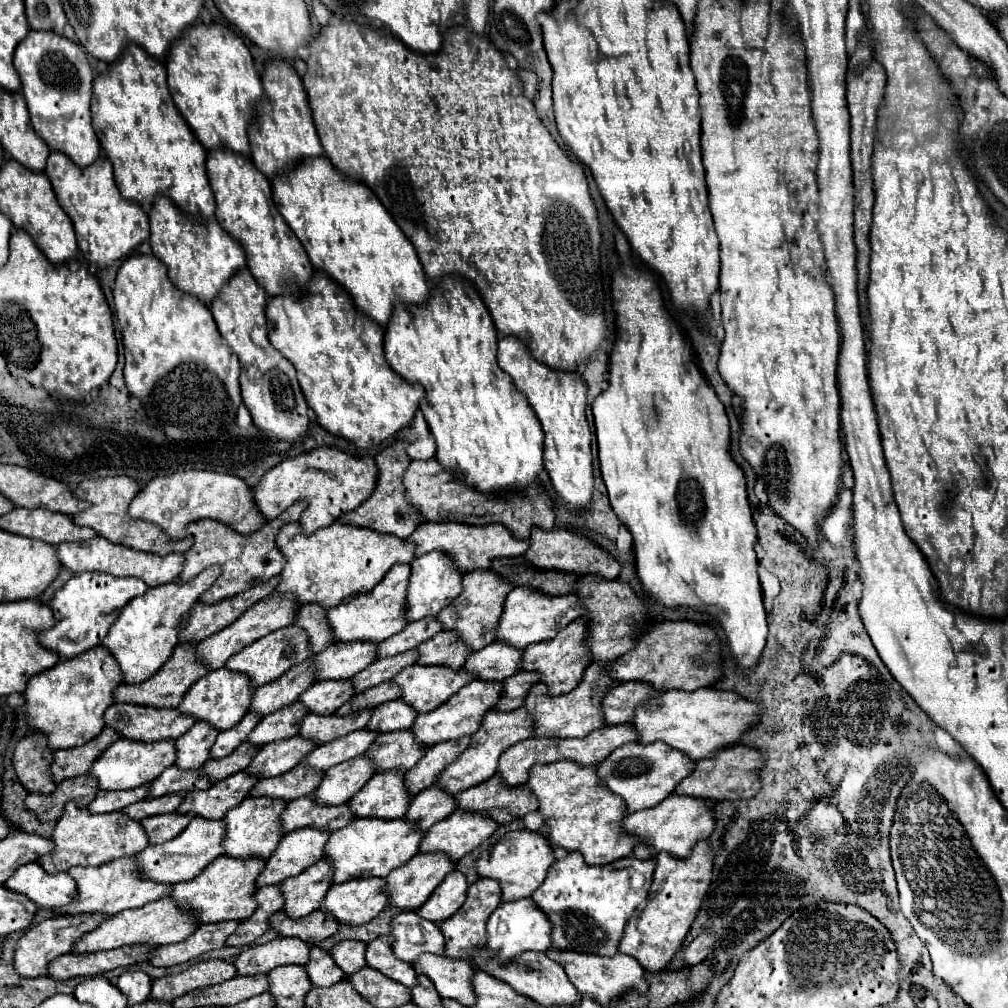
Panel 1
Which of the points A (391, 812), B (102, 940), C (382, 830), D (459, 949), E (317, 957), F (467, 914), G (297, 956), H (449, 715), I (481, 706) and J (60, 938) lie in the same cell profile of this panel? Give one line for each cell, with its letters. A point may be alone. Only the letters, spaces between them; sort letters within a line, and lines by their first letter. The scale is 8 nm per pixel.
A
B
C
D F
E
G
H I
J

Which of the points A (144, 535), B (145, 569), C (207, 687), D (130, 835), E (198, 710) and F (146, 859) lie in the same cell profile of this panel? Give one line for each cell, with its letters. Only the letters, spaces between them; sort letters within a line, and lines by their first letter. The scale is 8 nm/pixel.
A
B
C E
D
F

